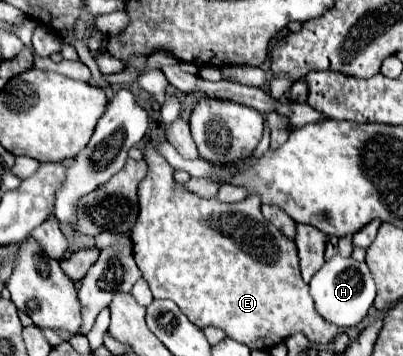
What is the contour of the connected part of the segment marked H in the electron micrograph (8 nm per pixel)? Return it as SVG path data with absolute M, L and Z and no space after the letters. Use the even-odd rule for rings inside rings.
M335 255L317 271L317 275L313 275L309 281L309 293L315 301L315 309L321 317L325 317L325 321L335 323L337 327L353 327L367 315L375 299L375 281L365 263Z

